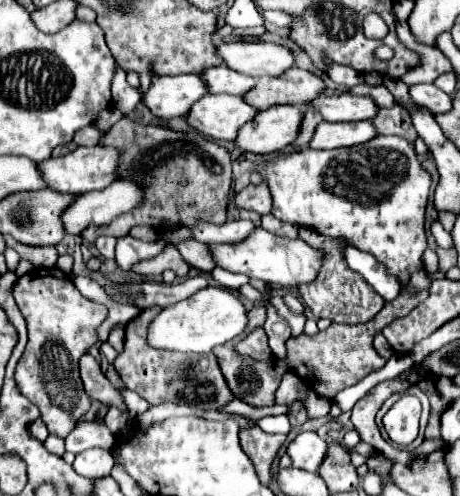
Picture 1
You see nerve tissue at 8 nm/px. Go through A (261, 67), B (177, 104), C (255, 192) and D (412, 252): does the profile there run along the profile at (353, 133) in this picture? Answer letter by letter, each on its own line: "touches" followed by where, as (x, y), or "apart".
A: apart
B: apart
C: apart
D: touches (342, 147)

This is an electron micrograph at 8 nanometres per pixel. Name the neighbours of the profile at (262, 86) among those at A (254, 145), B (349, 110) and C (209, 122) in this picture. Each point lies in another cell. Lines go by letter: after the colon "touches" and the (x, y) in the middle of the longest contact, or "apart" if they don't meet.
A: touches (281, 104)
B: touches (315, 97)
C: touches (249, 104)

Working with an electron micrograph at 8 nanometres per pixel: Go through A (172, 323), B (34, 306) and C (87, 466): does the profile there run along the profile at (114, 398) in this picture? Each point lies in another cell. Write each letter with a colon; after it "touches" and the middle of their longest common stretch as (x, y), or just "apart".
A: apart
B: touches (80, 377)
C: apart

